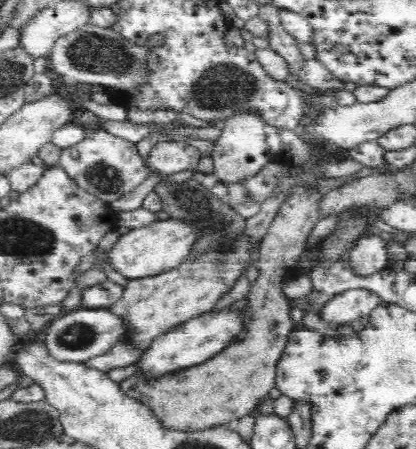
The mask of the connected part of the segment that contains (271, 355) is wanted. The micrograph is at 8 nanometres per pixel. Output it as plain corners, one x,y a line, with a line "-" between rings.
303,178
289,194
273,220
267,235
258,249
260,267
258,278
252,282
248,294
249,305
241,319
241,331
231,337
229,345
219,351
207,363
201,363
189,371
171,374
158,382
145,382
145,378
130,377
120,383
129,396
149,404
165,427
183,430
201,430
228,424
251,415
269,391
276,387
278,364
288,346
292,333
299,325
291,321
292,304
285,296
282,285
288,268
294,267
303,252
307,236
317,221
319,192
306,187
313,178

